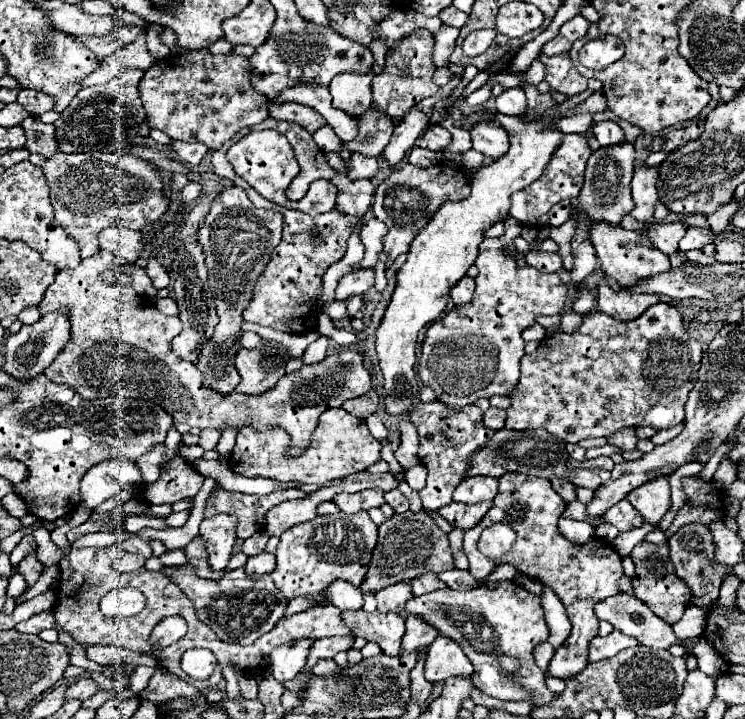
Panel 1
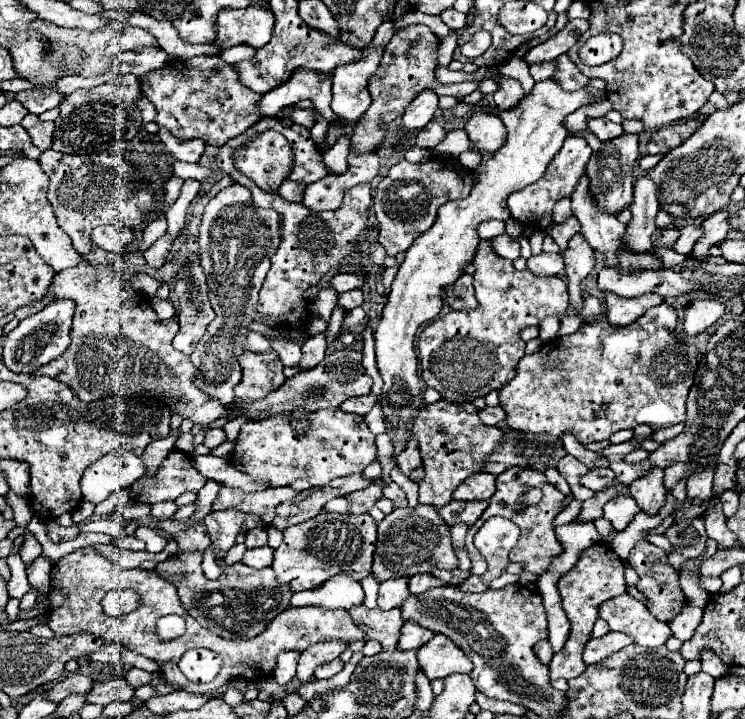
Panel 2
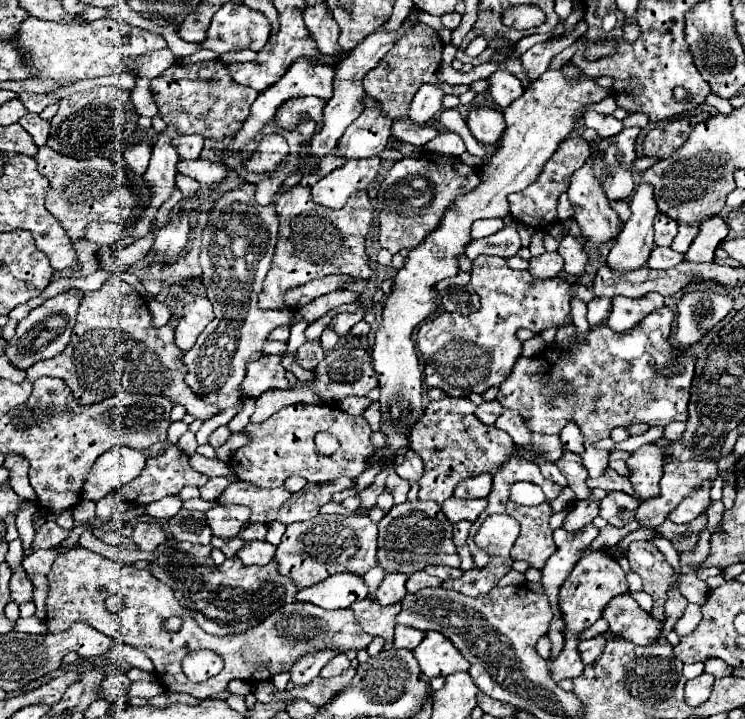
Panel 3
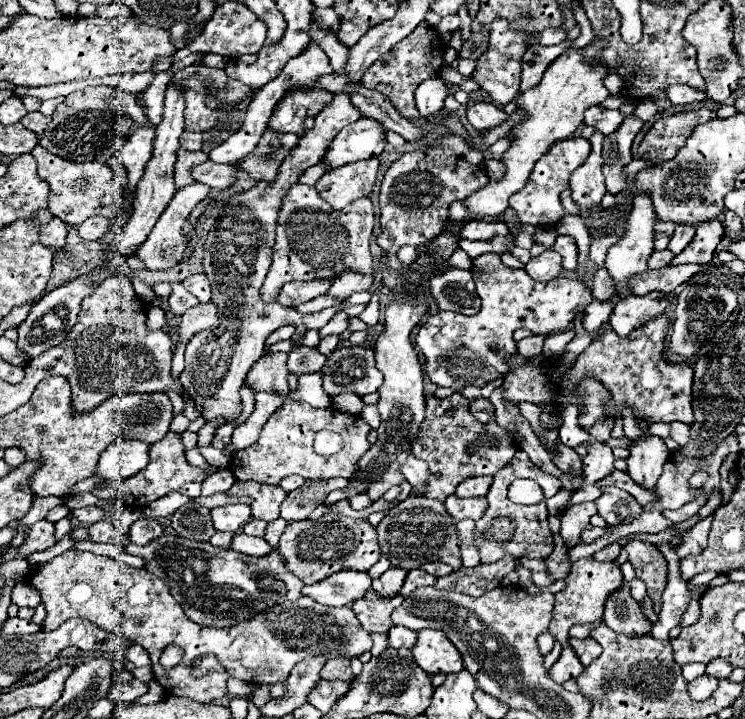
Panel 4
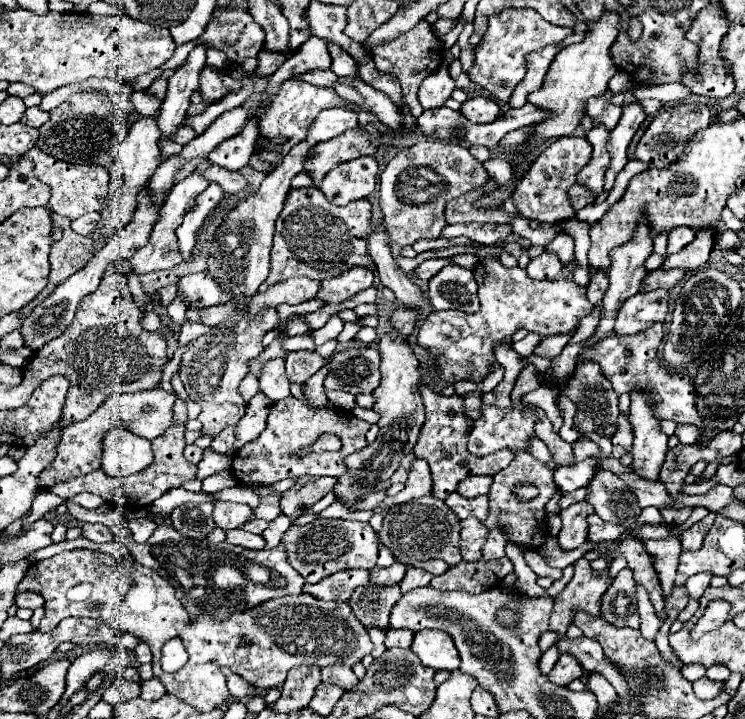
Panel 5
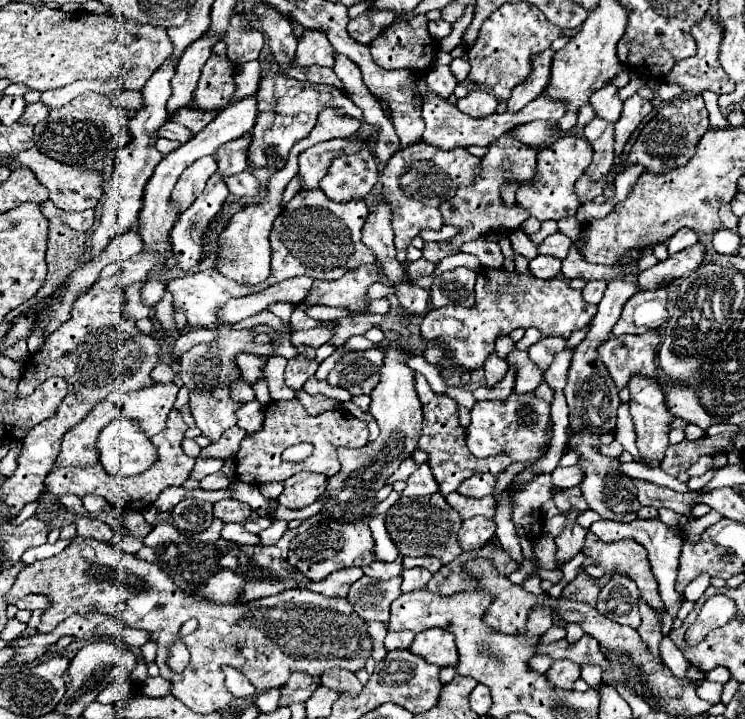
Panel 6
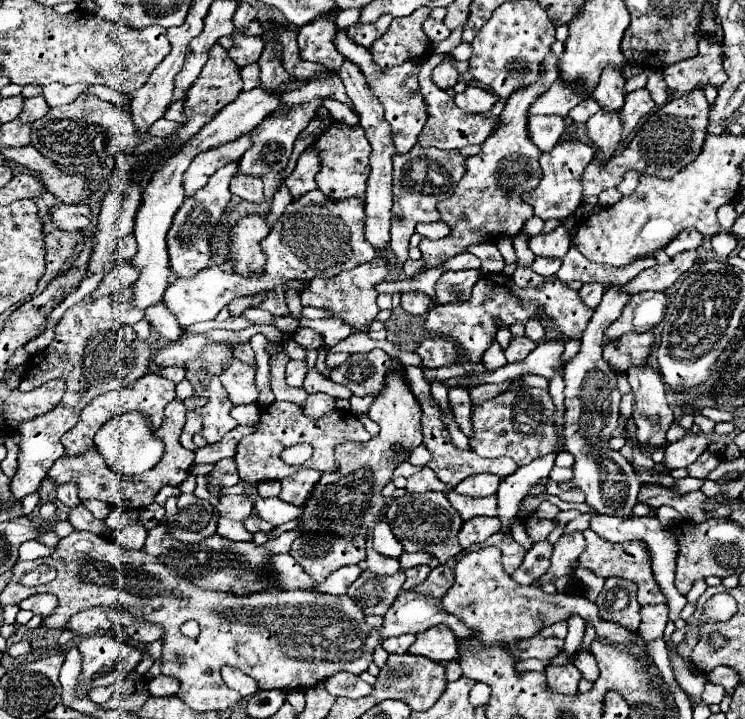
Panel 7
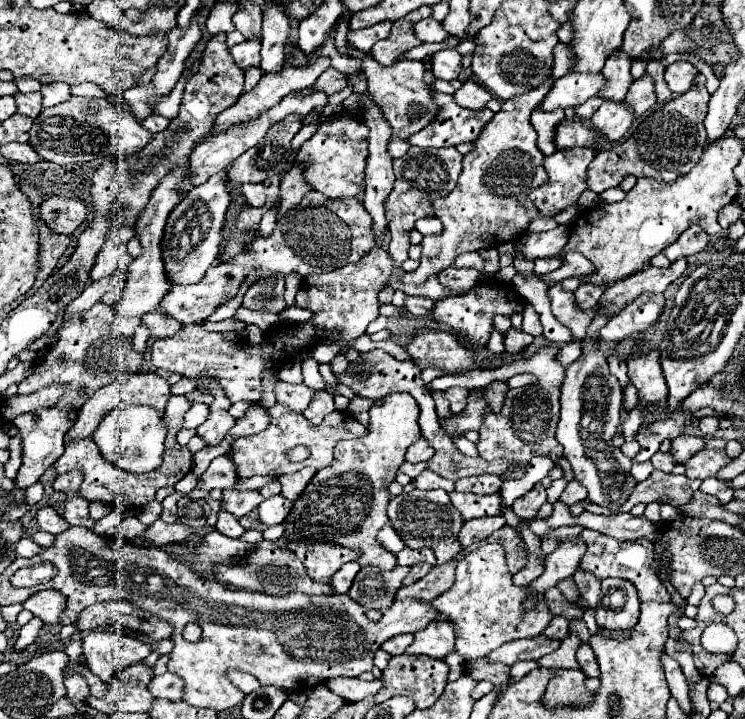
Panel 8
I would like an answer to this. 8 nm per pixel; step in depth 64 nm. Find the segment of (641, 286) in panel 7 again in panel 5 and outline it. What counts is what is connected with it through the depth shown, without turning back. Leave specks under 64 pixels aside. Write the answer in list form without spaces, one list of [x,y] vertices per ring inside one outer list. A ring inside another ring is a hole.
[[[704,228],[696,234],[696,240],[692,244],[688,244],[688,248],[682,248],[676,254],[670,254],[664,264],[662,270],[674,270],[674,268],[682,268],[686,272],[692,272],[700,266],[704,266],[708,262],[710,250],[714,246],[714,228]]]

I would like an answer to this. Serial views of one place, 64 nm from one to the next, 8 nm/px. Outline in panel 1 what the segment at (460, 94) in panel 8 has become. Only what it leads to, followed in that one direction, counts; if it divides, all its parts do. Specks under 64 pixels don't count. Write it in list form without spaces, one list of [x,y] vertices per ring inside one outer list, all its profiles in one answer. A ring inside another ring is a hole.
[[[480,120],[470,128],[474,150],[488,158],[502,156],[508,150],[508,134],[498,120]]]

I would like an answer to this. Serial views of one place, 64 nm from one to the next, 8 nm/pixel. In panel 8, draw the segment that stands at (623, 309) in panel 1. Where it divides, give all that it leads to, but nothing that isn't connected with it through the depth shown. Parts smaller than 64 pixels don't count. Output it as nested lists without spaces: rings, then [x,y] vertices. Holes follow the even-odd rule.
[[[640,294],[620,316],[614,316],[602,330],[600,330],[600,340],[606,342],[620,342],[640,330],[646,330],[652,326],[660,312],[664,308],[664,296],[662,294]]]

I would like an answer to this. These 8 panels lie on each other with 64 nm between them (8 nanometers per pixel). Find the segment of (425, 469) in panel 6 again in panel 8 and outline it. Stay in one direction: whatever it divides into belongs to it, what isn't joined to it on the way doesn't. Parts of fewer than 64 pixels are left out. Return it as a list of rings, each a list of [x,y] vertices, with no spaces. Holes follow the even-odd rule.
[[[428,468],[414,482],[416,482],[416,488],[420,488],[420,490],[434,490],[434,488],[444,488],[446,492],[454,490],[454,482],[448,482],[446,478],[438,476],[436,472],[432,472]]]

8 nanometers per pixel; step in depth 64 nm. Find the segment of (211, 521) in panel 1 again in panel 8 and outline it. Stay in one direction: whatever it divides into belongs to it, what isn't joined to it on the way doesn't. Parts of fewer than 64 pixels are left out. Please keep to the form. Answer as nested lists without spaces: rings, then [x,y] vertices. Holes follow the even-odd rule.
[[[238,482],[226,490],[222,490],[222,508],[232,512],[236,518],[250,514],[264,498],[258,490],[238,490]]]

